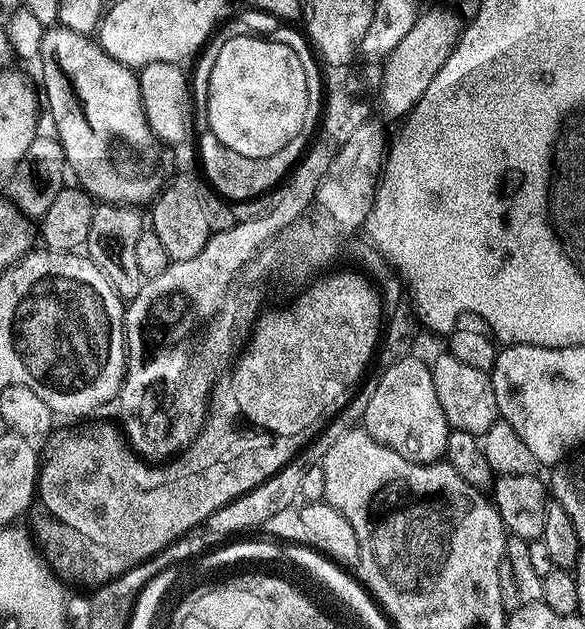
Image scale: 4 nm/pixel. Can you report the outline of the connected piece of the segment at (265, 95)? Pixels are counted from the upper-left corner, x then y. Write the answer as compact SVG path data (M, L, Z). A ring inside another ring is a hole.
M245 34L230 38L226 46L222 46L222 51L218 54L218 59L214 62L214 70L210 70L210 82L206 89L208 95L208 124L207 127L214 135L220 139L230 150L238 150L238 154L246 154L246 158L270 158L270 154L278 154L290 138L298 138L298 134L305 131L304 123L308 120L308 72L304 69L304 60L288 44L283 44L280 40L267 40L264 36L252 36Z

